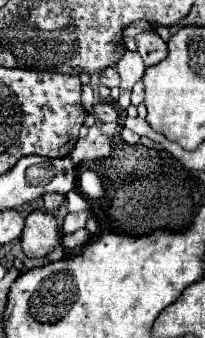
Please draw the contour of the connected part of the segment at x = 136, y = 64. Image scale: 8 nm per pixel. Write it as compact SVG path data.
M126 52L122 56L122 60L118 62L116 70L120 74L120 95L117 103L121 108L128 108L131 104L132 86L144 76L146 66L144 66L144 60L138 52Z

